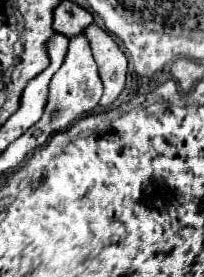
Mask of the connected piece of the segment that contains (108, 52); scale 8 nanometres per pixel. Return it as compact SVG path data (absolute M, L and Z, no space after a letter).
M95 22L89 24L83 30L83 34L89 38L93 58L99 66L99 76L101 76L101 82L103 82L101 104L109 106L125 86L127 58L121 52L121 48L117 46L117 42L103 28L99 28Z

